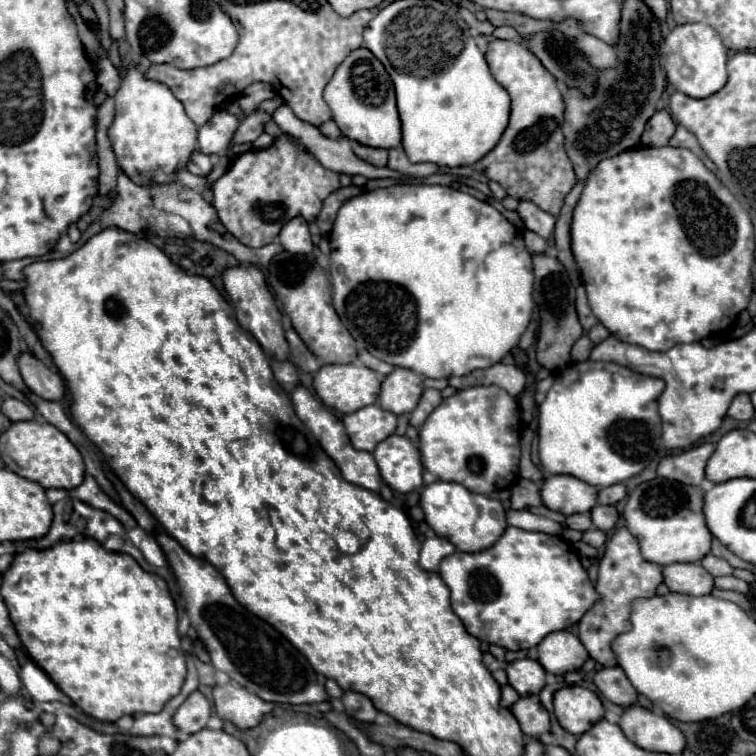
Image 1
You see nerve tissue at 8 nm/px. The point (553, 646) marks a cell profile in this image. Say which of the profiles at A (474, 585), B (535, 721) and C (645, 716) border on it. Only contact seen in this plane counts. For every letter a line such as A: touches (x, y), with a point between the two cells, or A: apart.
A: touches (550, 633)
B: apart
C: apart

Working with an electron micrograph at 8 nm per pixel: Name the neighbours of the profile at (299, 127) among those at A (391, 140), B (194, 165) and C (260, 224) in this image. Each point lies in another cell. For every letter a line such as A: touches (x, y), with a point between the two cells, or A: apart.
A: touches (347, 137)
B: apart
C: touches (309, 153)

